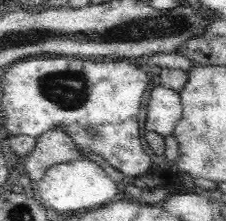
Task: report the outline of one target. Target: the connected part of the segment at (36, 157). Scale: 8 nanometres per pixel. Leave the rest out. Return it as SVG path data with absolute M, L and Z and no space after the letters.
M53 128L36 138L33 151L25 157L24 169L31 181L39 183L53 164L67 163L82 156L83 153L65 130Z

